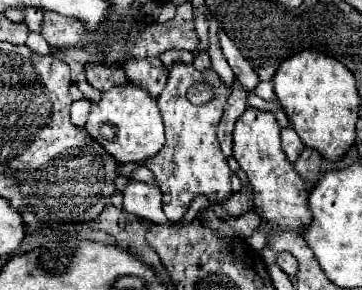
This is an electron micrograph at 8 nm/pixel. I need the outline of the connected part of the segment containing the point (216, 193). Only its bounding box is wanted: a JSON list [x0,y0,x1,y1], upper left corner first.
[144,63,232,221]

